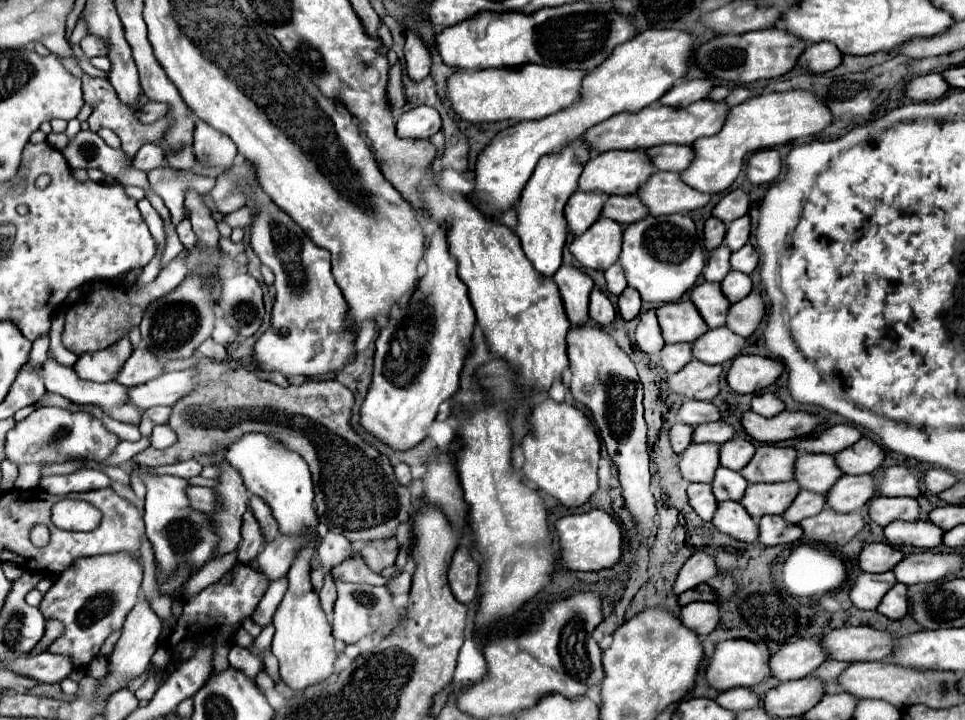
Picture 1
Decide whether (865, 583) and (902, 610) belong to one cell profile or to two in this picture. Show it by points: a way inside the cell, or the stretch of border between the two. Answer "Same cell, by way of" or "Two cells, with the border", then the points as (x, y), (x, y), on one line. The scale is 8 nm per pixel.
Two cells, with the border (878, 609), (878, 606), (883, 602), (884, 596), (886, 596), (886, 594), (897, 583)

